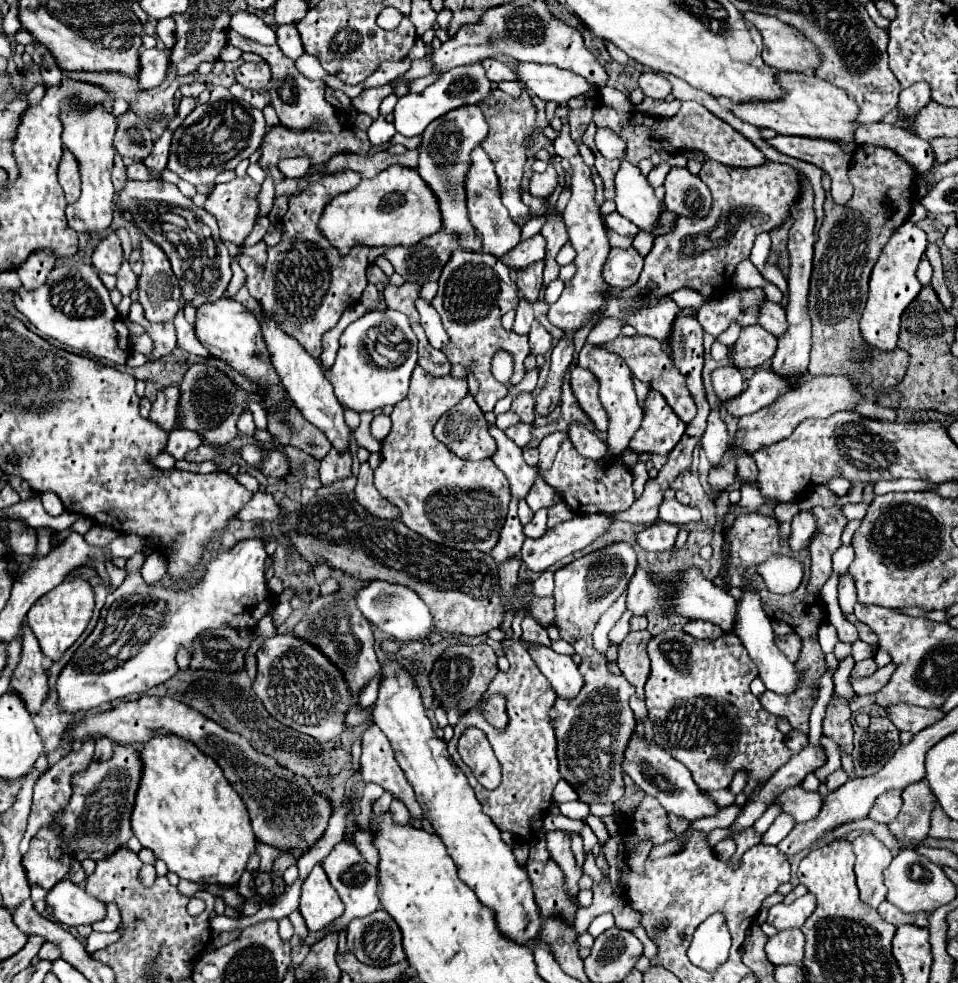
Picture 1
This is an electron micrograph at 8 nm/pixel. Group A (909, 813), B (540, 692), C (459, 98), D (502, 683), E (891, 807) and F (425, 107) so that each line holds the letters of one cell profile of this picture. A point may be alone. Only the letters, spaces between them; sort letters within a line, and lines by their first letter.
A
B D
C F
E

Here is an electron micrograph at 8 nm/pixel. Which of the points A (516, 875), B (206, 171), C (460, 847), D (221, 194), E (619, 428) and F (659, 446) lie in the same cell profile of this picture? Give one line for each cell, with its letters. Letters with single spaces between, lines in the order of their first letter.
A C
B
D
E
F

